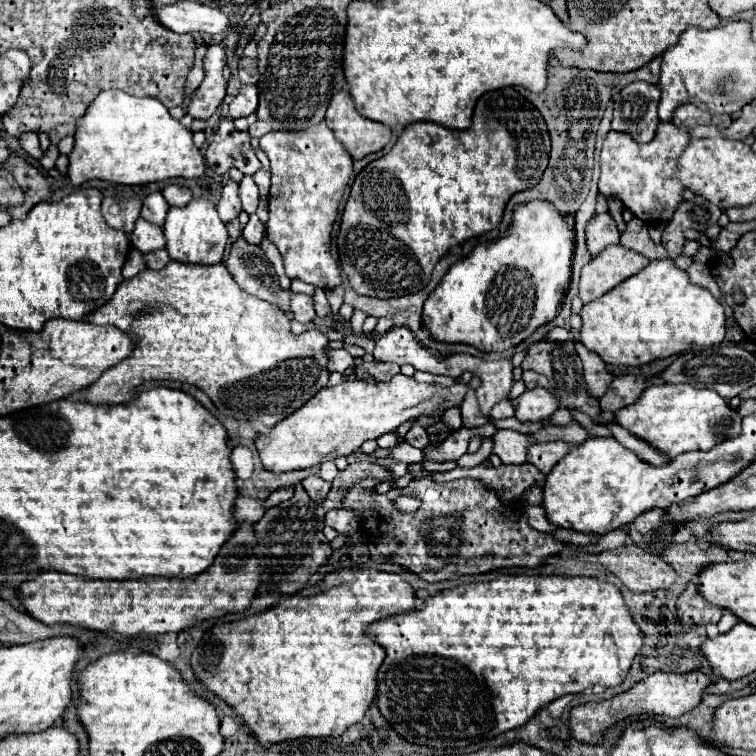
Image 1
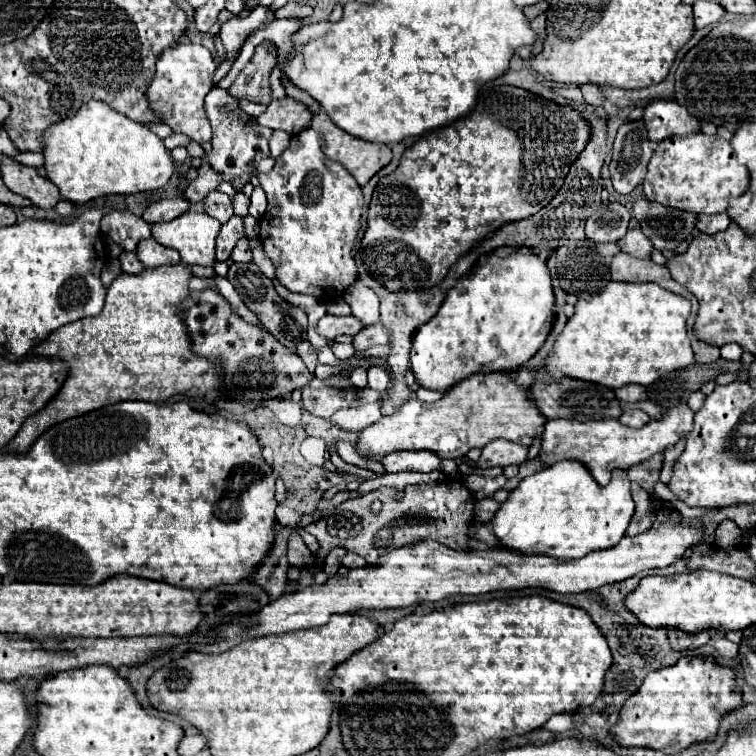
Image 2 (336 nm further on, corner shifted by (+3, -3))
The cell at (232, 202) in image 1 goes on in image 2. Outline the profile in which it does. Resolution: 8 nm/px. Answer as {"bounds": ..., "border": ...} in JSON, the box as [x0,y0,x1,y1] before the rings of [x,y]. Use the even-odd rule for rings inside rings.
{"bounds":[217,215,245,261],"border":[[[233,215],[233,217],[221,227],[221,231],[219,231],[219,235],[217,235],[217,261],[225,261],[225,259],[231,255],[235,243],[245,235],[243,229],[245,229],[245,227],[243,227],[243,219],[237,217],[237,215]]]}

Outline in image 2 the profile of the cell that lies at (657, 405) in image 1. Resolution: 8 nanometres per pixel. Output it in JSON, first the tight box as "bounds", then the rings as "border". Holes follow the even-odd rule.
{"bounds":[541,403,693,485],"border":[[[687,403],[667,409],[661,417],[651,419],[641,429],[631,429],[619,423],[617,419],[599,419],[599,421],[571,421],[571,419],[551,419],[543,431],[541,459],[545,465],[553,465],[563,459],[577,459],[585,463],[599,485],[605,485],[605,469],[629,469],[639,465],[653,455],[663,455],[669,447],[677,445],[693,429],[693,411]]]}

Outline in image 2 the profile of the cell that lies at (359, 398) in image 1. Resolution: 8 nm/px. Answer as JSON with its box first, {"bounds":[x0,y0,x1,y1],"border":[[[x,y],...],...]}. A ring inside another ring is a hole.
{"bounds":[353,373,545,461],"border":[[[487,373],[471,375],[453,385],[439,401],[425,403],[409,399],[395,409],[393,415],[383,415],[377,423],[361,429],[353,449],[371,461],[381,461],[393,451],[435,451],[443,459],[465,457],[471,447],[485,447],[493,439],[509,439],[521,445],[531,445],[533,437],[543,431],[545,417],[529,403],[527,391],[515,385],[513,375]]]}

